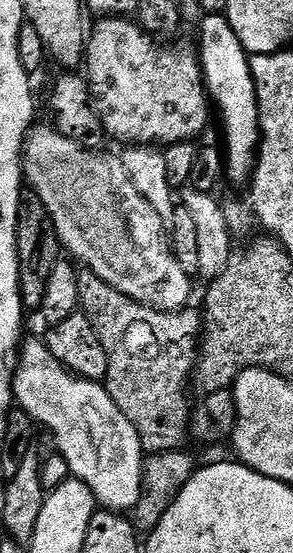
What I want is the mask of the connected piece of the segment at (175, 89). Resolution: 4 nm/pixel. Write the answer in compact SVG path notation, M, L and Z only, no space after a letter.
M103 18L96 23L98 26L88 31L85 44L85 56L83 59L83 74L89 83L89 93L93 96L93 105L97 108L97 115L101 117L101 123L106 135L117 142L125 142L129 146L152 146L164 148L174 146L177 142L193 142L205 130L205 125L211 118L211 99L207 93L205 76L201 73L201 59L198 51L189 46L173 46L177 44L162 44L154 39L153 35L142 30L136 21L124 18Z

